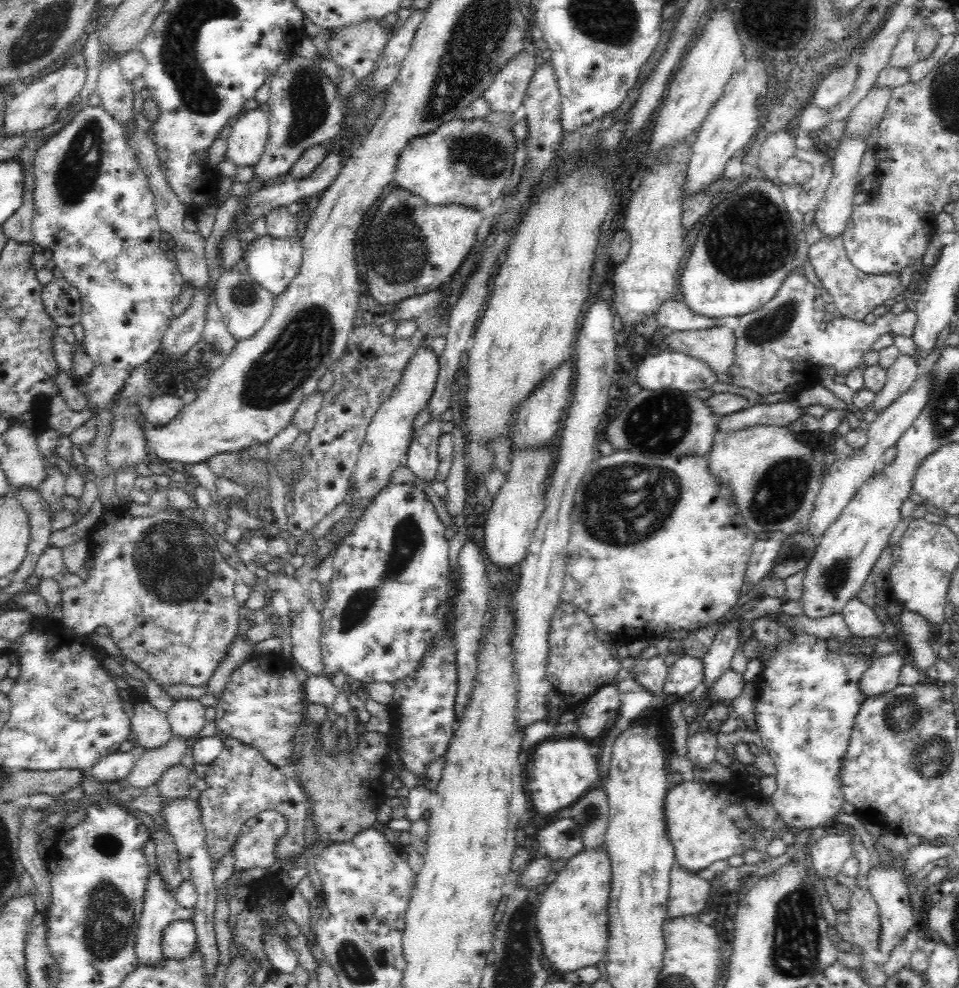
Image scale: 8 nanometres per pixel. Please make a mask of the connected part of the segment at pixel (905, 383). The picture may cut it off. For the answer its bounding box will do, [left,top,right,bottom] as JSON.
[870,354,918,414]

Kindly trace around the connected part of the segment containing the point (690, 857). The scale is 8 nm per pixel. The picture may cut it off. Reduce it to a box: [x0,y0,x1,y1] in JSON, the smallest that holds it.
[662,778,761,873]

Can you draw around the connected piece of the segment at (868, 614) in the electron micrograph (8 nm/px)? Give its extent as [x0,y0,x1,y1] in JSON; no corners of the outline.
[841,597,888,638]

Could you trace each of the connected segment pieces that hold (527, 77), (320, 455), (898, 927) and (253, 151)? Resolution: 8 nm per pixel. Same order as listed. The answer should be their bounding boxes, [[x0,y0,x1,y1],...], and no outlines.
[[484,50,537,114],[286,306,450,544],[865,866,915,954],[226,110,269,167]]

